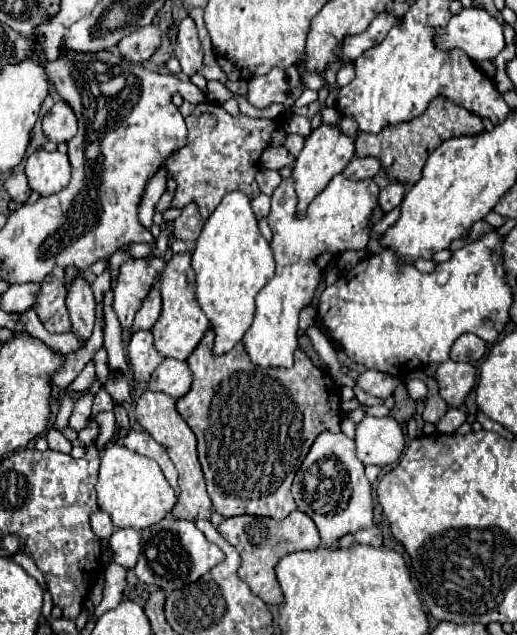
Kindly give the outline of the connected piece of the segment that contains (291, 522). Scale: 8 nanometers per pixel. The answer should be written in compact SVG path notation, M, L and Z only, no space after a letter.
M292 511L282 521L276 521L272 517L238 515L238 517L224 519L220 523L218 531L240 553L242 565L238 569L238 577L244 583L248 583L252 593L258 595L266 605L280 605L282 603L282 589L280 589L276 575L274 575L276 563L292 551L320 547L320 533L316 529L316 523L302 511Z

